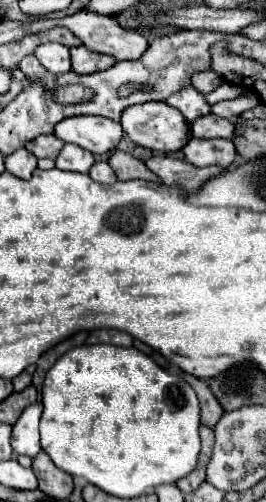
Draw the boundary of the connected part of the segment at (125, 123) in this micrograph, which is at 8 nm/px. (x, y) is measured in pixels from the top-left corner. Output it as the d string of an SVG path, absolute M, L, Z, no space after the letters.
M145 102L145 104L137 104L137 106L127 108L125 114L121 116L121 126L135 144L145 146L145 148L155 150L155 152L181 150L191 138L189 126L187 126L185 118L181 116L181 112L167 106L165 102Z

